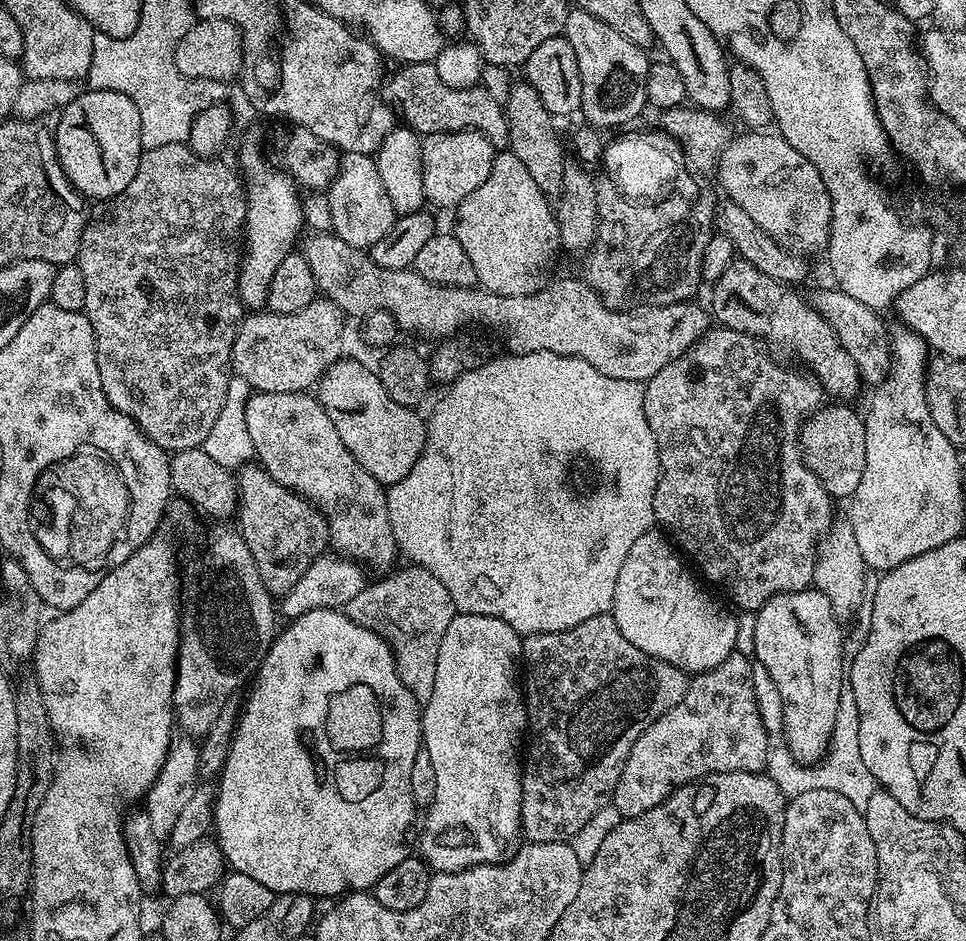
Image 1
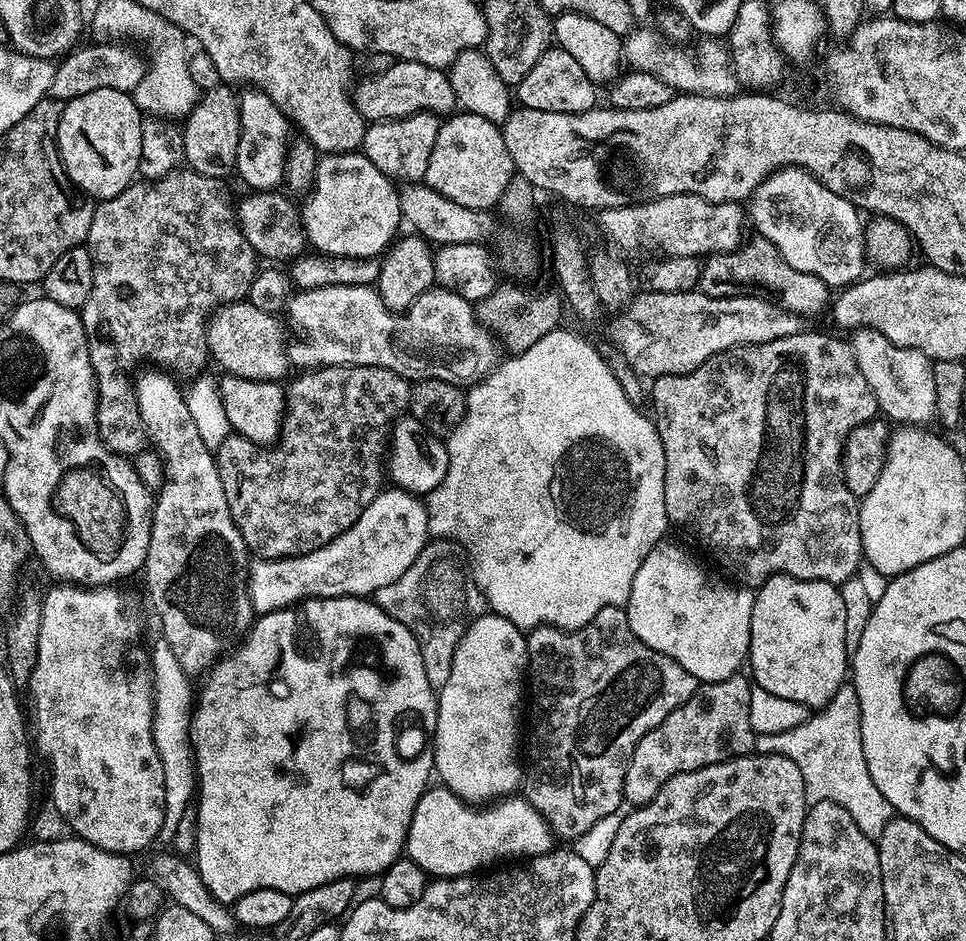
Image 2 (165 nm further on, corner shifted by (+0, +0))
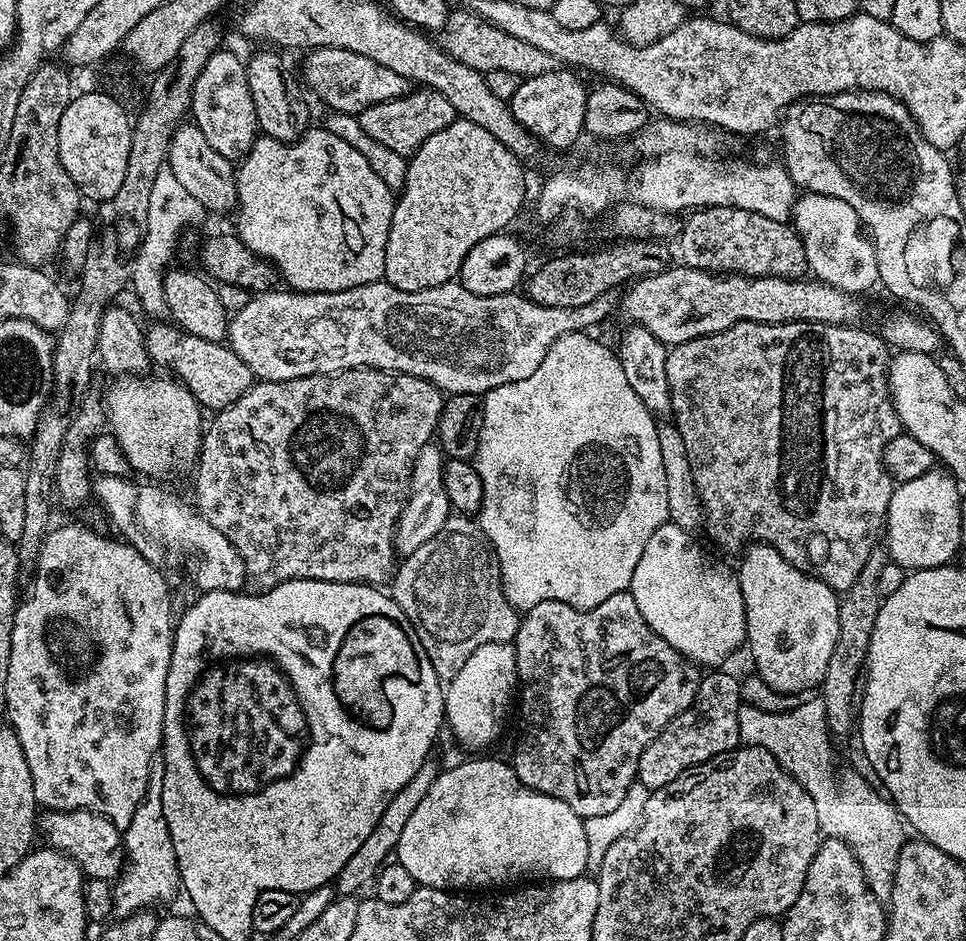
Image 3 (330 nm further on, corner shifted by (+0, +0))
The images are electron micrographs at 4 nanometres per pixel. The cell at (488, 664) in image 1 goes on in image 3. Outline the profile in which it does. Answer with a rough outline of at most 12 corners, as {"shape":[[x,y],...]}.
{"shape":[[478,646],[446,684],[444,714],[464,748],[504,732],[515,647]]}

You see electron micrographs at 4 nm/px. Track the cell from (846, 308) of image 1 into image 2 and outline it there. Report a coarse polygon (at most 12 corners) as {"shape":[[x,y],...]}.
{"shape":[[869,328],[850,343],[877,409],[937,419],[933,361]]}

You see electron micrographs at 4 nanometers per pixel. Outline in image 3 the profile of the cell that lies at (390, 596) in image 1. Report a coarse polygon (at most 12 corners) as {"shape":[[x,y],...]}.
{"shape":[[475,519],[403,557],[390,595],[442,682],[515,641],[496,551]]}

